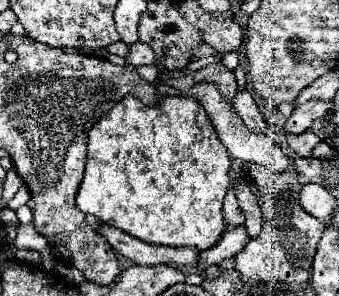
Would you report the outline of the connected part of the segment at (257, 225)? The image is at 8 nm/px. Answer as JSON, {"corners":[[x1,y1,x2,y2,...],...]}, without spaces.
{"corners":[[236,181,234,183,236,187,236,193,238,193,238,201,240,201,240,207,246,215,246,229,248,229,248,235,254,239,262,233,262,213,260,213,260,207,258,207,258,201,250,189,250,185,246,181]]}

